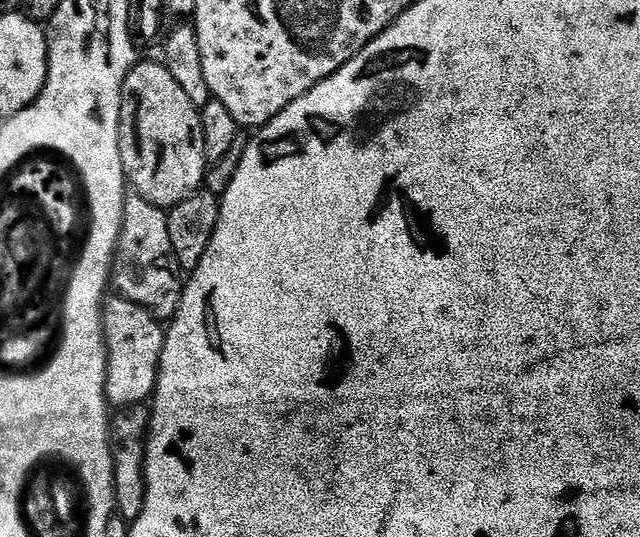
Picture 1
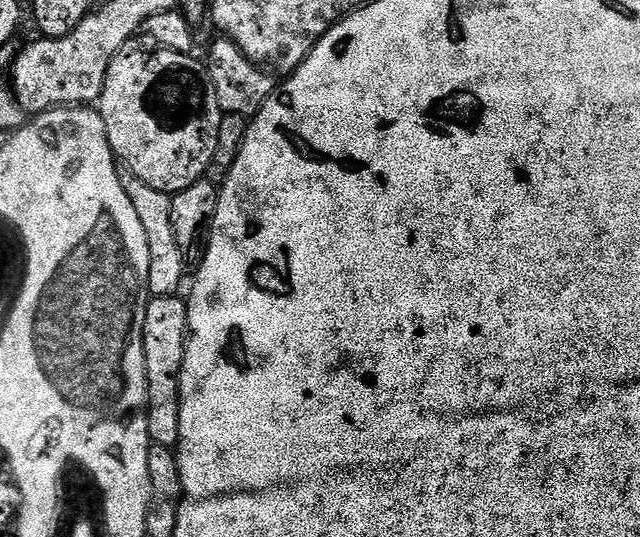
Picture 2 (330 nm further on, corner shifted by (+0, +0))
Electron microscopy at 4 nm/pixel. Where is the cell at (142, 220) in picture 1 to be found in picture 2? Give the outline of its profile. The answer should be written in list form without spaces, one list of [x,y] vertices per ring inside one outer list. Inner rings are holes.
[[[117,163],[118,182],[122,182],[122,190],[126,190],[126,198],[134,206],[138,218],[142,222],[142,230],[146,230],[146,242],[150,246],[150,278],[148,290],[152,296],[174,296],[181,291],[180,283],[184,280],[184,255],[178,250],[178,238],[174,238],[174,222],[170,222],[170,206],[172,196],[162,190],[154,190],[154,186],[146,186],[130,166]]]

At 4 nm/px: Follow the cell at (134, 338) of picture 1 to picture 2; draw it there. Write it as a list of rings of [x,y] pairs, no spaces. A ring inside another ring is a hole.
[[[183,295],[152,296],[146,310],[142,346],[146,354],[148,438],[152,444],[175,449],[180,437],[180,379],[188,345],[188,301]]]

